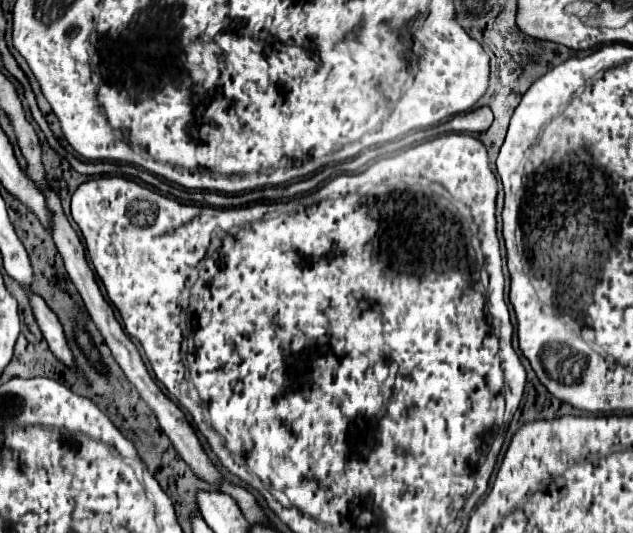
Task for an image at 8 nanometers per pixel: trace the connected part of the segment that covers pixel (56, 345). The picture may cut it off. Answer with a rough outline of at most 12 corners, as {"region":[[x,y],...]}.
{"region":[[26,288],[42,334],[58,360],[72,366],[62,326],[42,296]]}

